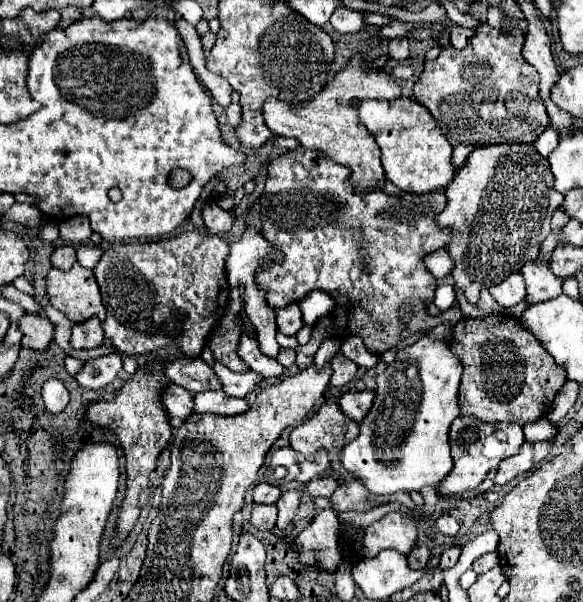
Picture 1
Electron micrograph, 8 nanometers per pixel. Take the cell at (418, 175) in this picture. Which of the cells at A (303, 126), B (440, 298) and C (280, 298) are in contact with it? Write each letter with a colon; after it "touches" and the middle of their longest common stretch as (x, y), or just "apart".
A: touches (368, 130)
B: apart
C: touches (424, 192)

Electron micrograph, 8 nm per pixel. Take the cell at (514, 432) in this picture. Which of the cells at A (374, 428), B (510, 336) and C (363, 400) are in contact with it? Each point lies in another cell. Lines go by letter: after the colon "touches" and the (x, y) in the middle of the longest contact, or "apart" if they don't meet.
A: touches (449, 451)
B: touches (490, 422)
C: apart

